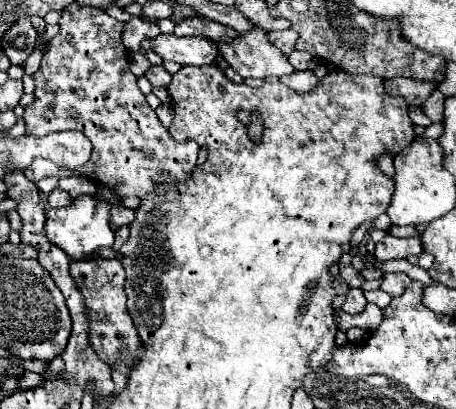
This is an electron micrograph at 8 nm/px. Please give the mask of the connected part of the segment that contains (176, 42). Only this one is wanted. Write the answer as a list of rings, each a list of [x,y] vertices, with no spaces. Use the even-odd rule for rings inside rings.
[[[160,34],[156,38],[148,38],[142,42],[144,50],[154,50],[162,60],[172,60],[182,66],[202,66],[212,64],[220,54],[212,40],[202,36],[176,36],[176,34]]]

